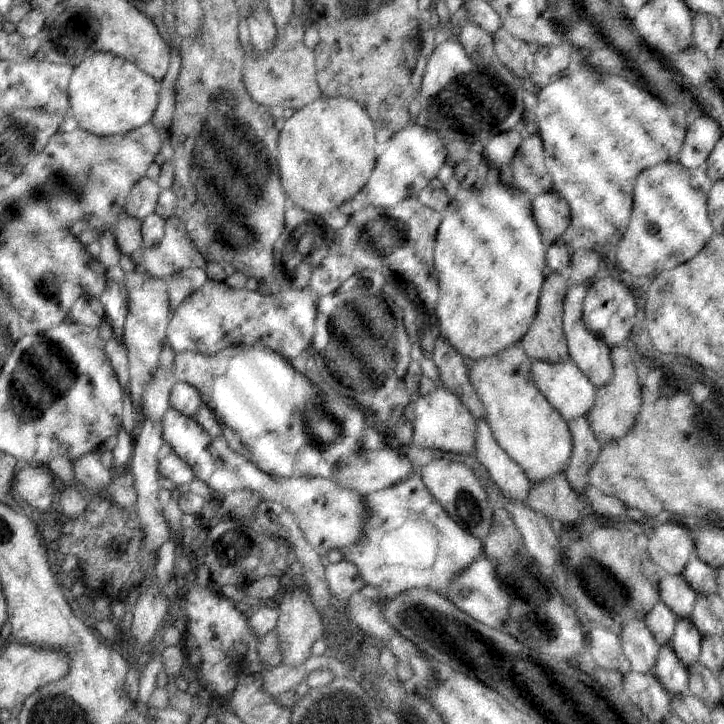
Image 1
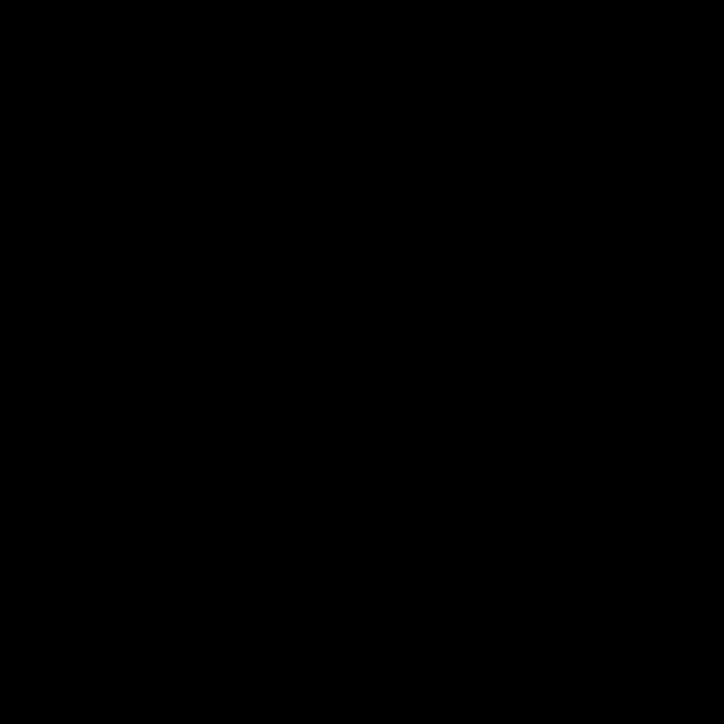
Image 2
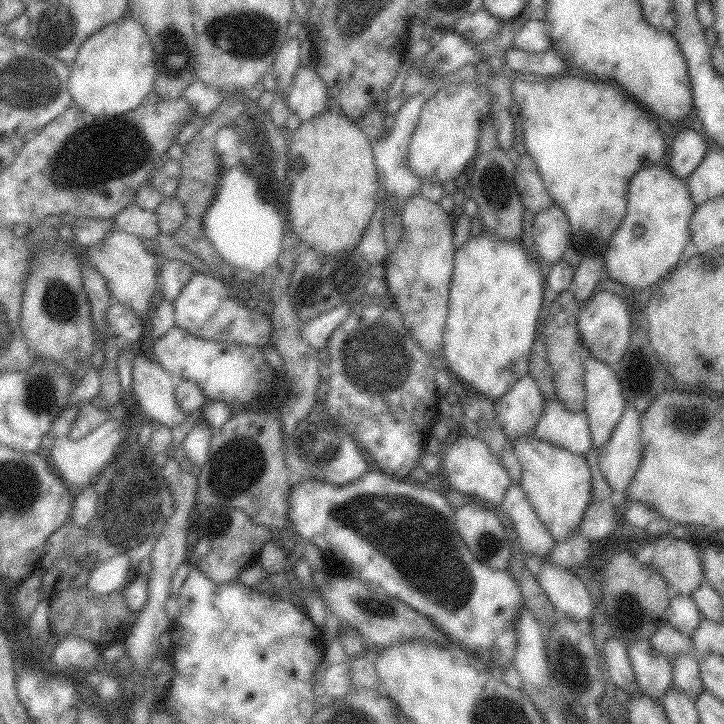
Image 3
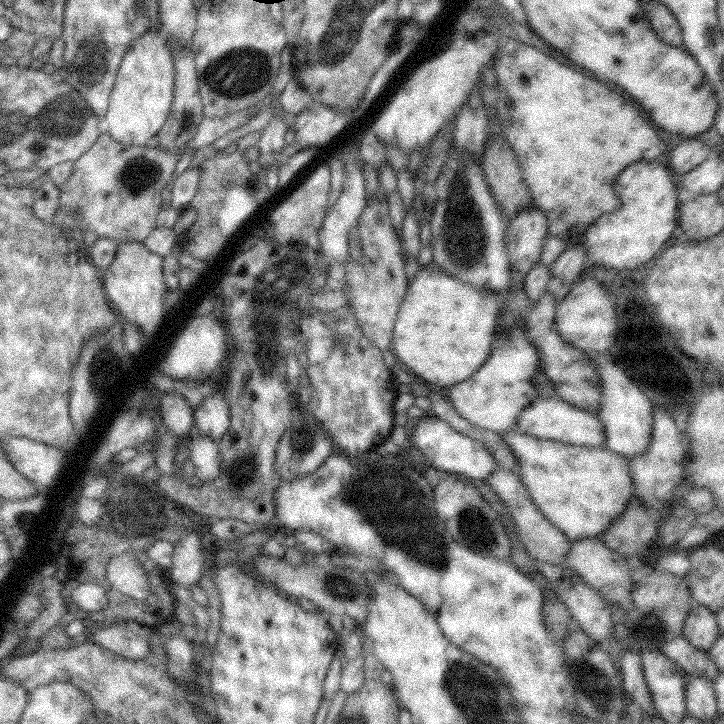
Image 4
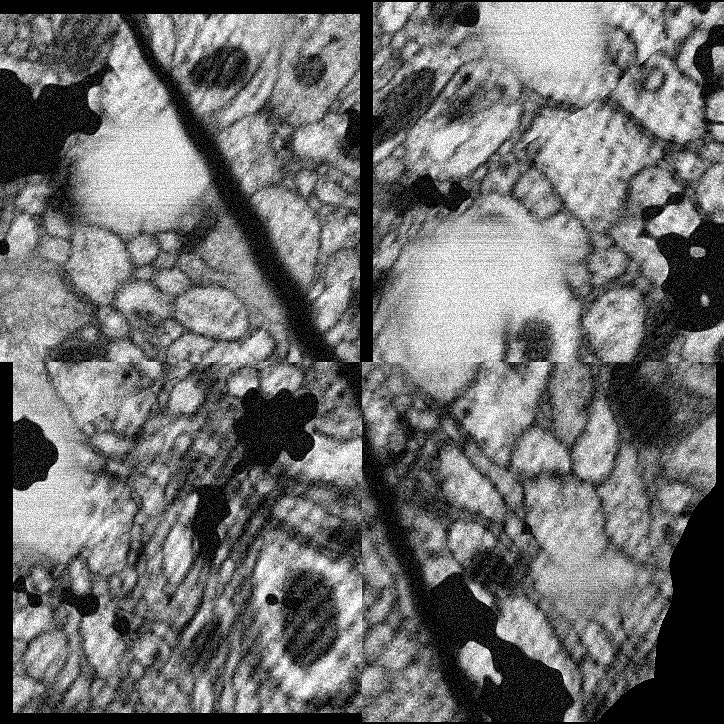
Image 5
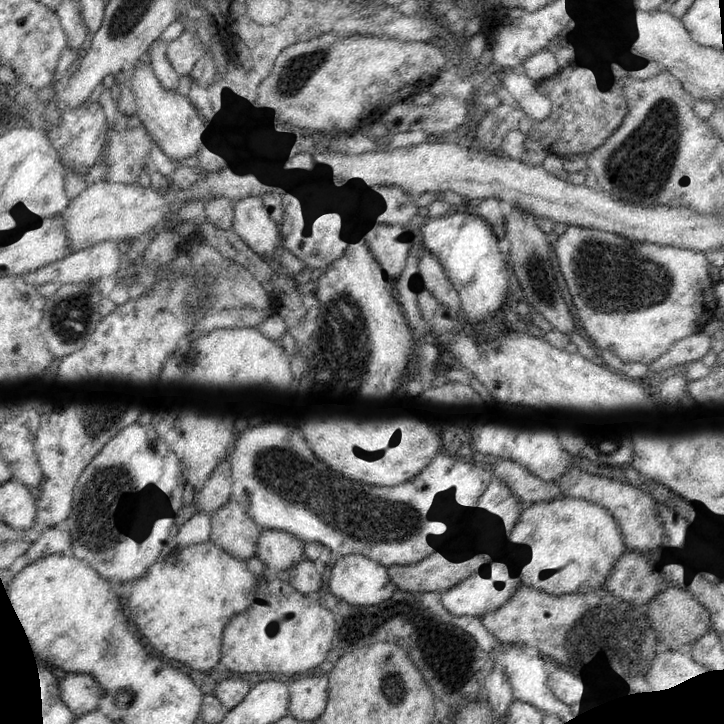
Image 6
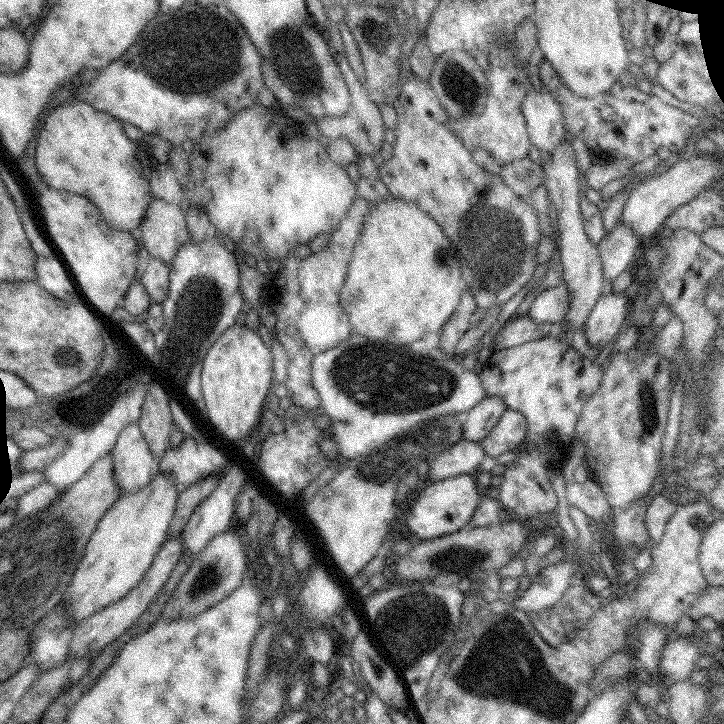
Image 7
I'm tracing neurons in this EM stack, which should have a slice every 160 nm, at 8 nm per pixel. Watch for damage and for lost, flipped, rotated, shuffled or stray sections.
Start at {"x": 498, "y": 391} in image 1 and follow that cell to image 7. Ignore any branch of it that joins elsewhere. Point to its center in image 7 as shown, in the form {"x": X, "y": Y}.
{"x": 125, "y": 541}

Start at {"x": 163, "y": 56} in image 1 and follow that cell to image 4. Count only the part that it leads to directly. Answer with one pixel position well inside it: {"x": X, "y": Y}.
{"x": 98, "y": 26}

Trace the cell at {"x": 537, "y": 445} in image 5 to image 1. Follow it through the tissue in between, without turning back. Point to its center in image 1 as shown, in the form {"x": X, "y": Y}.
{"x": 565, "y": 387}

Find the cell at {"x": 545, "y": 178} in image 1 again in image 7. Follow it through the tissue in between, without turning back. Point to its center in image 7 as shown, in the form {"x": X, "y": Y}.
{"x": 165, "y": 227}

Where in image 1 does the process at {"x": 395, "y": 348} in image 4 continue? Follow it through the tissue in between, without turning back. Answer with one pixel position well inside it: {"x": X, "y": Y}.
{"x": 489, "y": 260}

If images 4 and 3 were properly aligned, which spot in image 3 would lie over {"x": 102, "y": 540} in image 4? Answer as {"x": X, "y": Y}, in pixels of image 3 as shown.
{"x": 92, "y": 553}

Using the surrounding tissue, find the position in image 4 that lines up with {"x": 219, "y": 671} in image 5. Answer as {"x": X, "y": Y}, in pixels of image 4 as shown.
{"x": 204, "y": 692}

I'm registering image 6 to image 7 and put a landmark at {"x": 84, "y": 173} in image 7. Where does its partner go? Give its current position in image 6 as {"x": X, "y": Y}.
{"x": 199, "y": 622}

